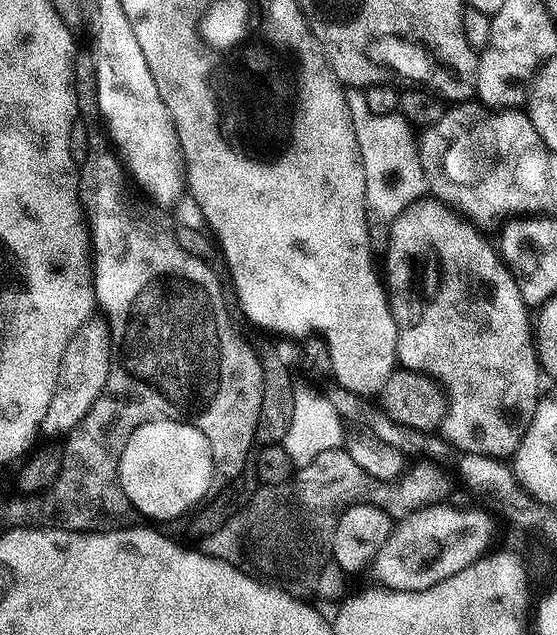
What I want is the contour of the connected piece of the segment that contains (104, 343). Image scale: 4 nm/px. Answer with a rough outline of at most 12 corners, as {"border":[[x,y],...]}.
{"border":[[93,317],[60,363],[40,431],[67,437],[112,378],[112,335]]}

